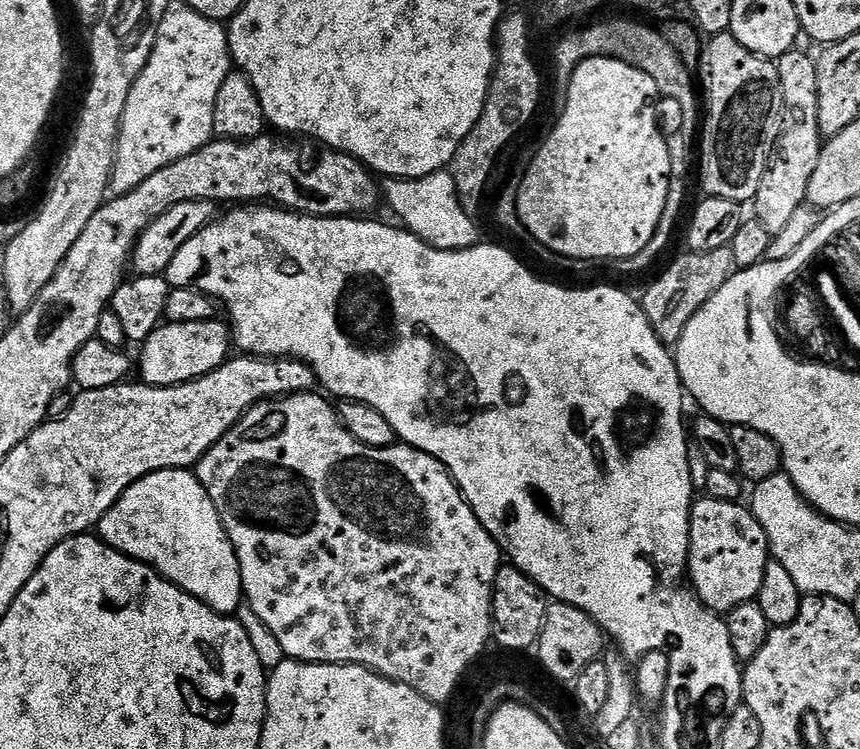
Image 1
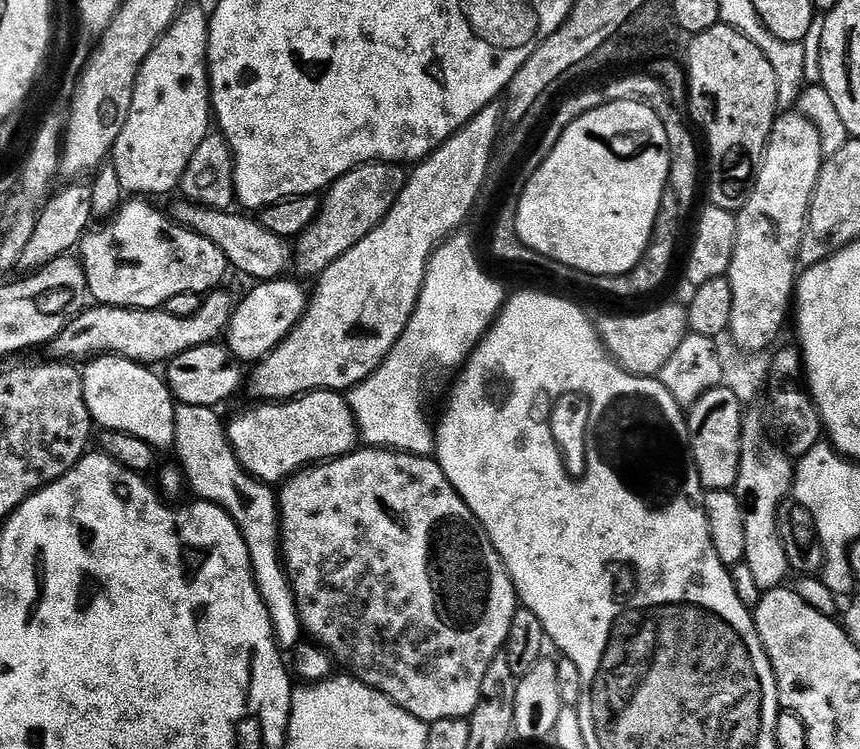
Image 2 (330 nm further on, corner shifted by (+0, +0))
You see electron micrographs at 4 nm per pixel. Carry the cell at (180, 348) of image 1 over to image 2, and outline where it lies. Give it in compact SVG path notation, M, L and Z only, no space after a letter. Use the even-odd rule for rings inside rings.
M288 279L257 283L256 289L245 300L243 297L237 303L226 333L226 347L236 355L237 360L241 362L263 360L288 337L290 330L294 330L294 326L298 326L298 322L304 317L304 311L308 309L309 293L306 288L304 292L302 285Z

